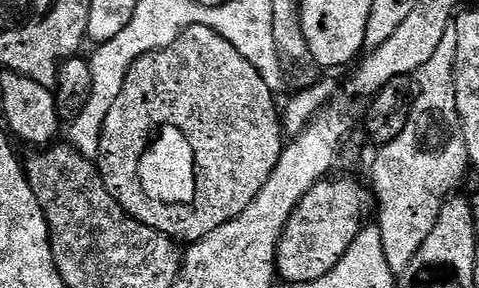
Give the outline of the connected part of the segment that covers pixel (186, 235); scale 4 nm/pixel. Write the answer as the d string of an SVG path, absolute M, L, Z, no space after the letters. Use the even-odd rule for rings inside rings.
M191 25L183 30L175 42L171 42L166 48L160 48L157 52L148 52L138 60L133 61L129 73L125 75L119 94L113 99L113 105L101 126L101 141L98 146L98 154L95 157L95 168L99 173L100 183L121 203L121 208L126 212L126 217L132 218L136 223L169 237L174 242L196 242L202 240L207 234L219 230L227 222L231 222L263 190L263 182L275 170L275 162L279 162L283 147L282 127L279 125L279 112L273 109L273 96L271 88L253 66L244 60L236 48L228 40L223 39L215 31L203 25Z

